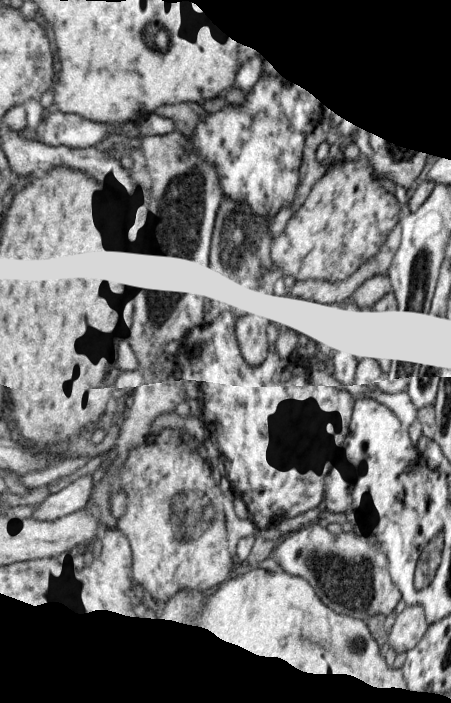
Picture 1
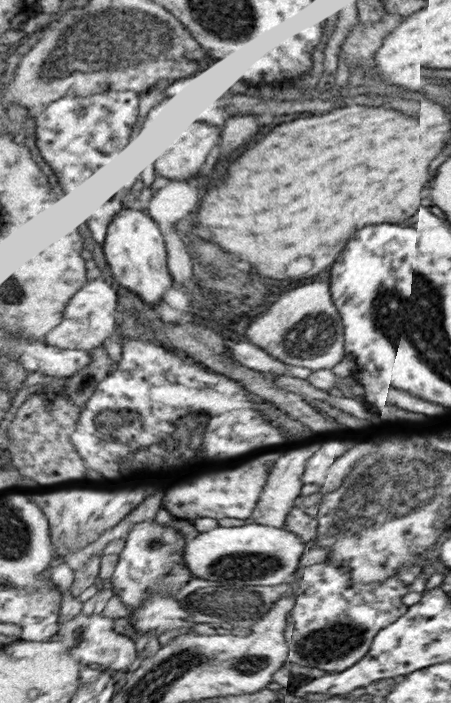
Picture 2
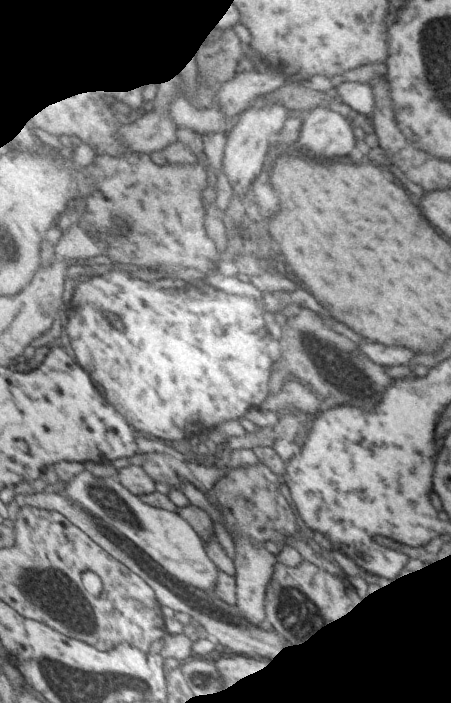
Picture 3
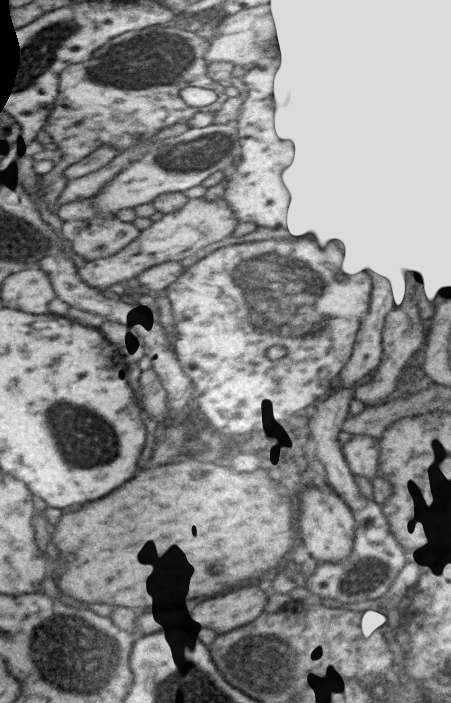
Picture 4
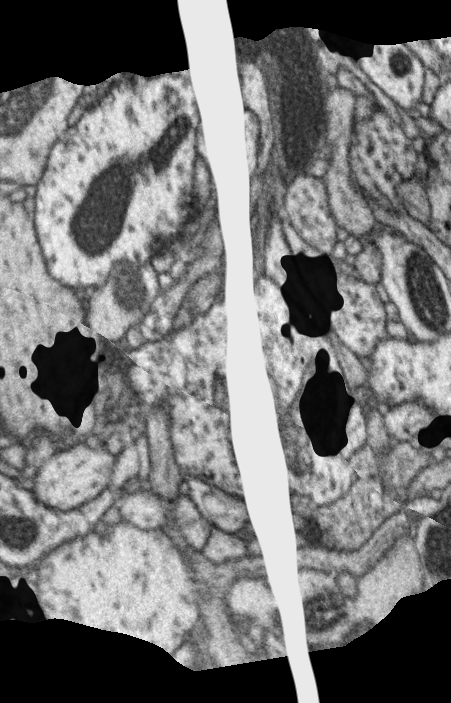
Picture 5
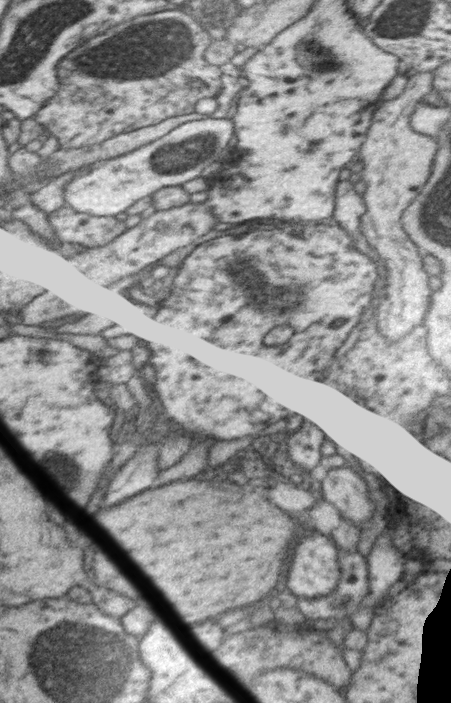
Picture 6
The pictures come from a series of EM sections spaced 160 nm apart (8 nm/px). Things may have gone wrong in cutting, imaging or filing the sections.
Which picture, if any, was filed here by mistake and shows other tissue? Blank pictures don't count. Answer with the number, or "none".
none

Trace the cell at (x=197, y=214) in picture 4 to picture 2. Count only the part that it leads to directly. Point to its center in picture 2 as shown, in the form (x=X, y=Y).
(x=227, y=489)

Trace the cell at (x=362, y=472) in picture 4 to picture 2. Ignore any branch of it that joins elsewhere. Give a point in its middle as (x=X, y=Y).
(x=90, y=314)

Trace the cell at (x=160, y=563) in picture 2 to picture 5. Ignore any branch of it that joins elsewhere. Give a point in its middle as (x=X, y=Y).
(x=404, y=422)

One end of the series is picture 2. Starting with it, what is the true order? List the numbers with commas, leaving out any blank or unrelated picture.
2, 5, 4, 6, 3, 1

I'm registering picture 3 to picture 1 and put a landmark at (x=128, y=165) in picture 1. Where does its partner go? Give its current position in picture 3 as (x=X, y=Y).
(x=415, y=364)

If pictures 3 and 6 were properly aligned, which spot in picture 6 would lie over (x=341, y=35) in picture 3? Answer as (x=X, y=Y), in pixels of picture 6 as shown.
(x=384, y=660)

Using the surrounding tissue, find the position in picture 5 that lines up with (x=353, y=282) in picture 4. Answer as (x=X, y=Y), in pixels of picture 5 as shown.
(x=339, y=468)

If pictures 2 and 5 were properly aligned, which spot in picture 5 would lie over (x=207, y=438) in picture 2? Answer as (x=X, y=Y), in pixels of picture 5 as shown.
(x=273, y=370)

